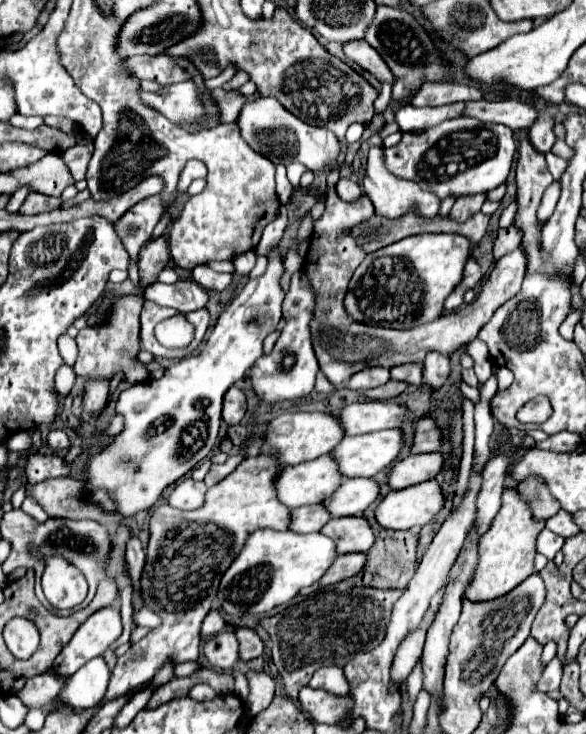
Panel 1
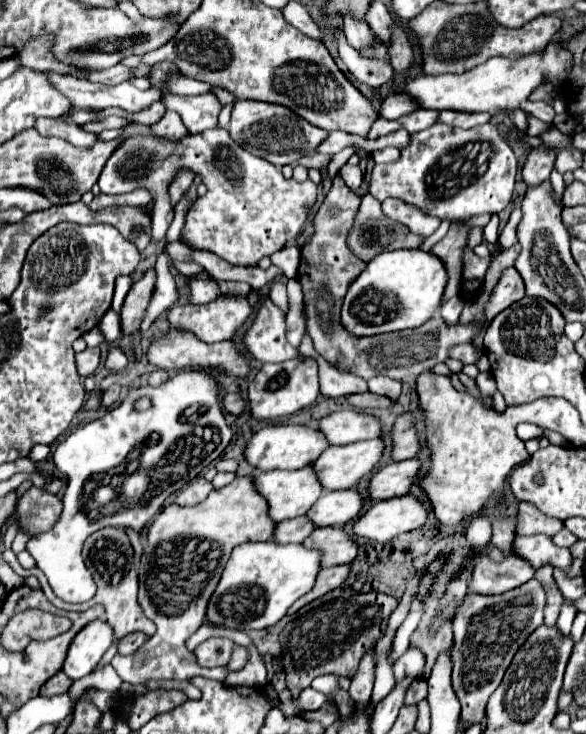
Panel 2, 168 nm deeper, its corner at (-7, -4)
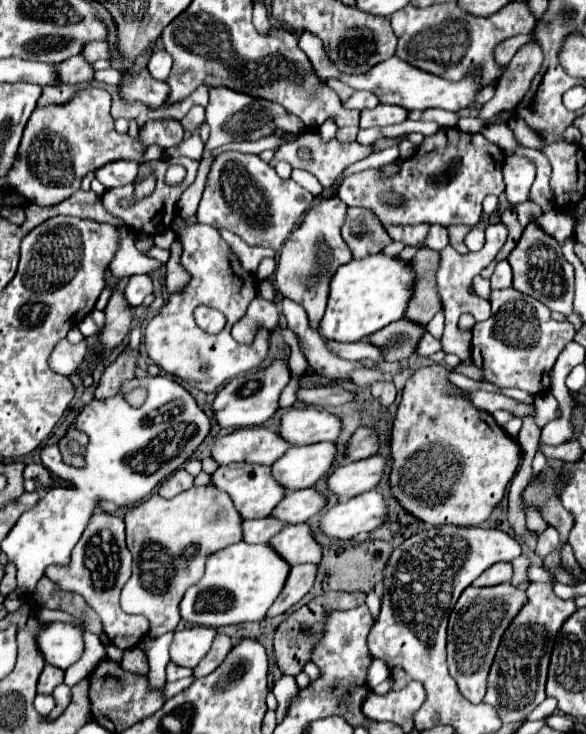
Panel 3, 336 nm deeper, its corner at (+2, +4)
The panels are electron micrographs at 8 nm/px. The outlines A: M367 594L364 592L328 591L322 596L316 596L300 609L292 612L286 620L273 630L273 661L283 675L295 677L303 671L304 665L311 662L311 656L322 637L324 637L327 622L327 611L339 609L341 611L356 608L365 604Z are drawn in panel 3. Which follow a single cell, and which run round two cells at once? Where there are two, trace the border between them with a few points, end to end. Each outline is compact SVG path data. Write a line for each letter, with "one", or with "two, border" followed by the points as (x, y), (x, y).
A: one

